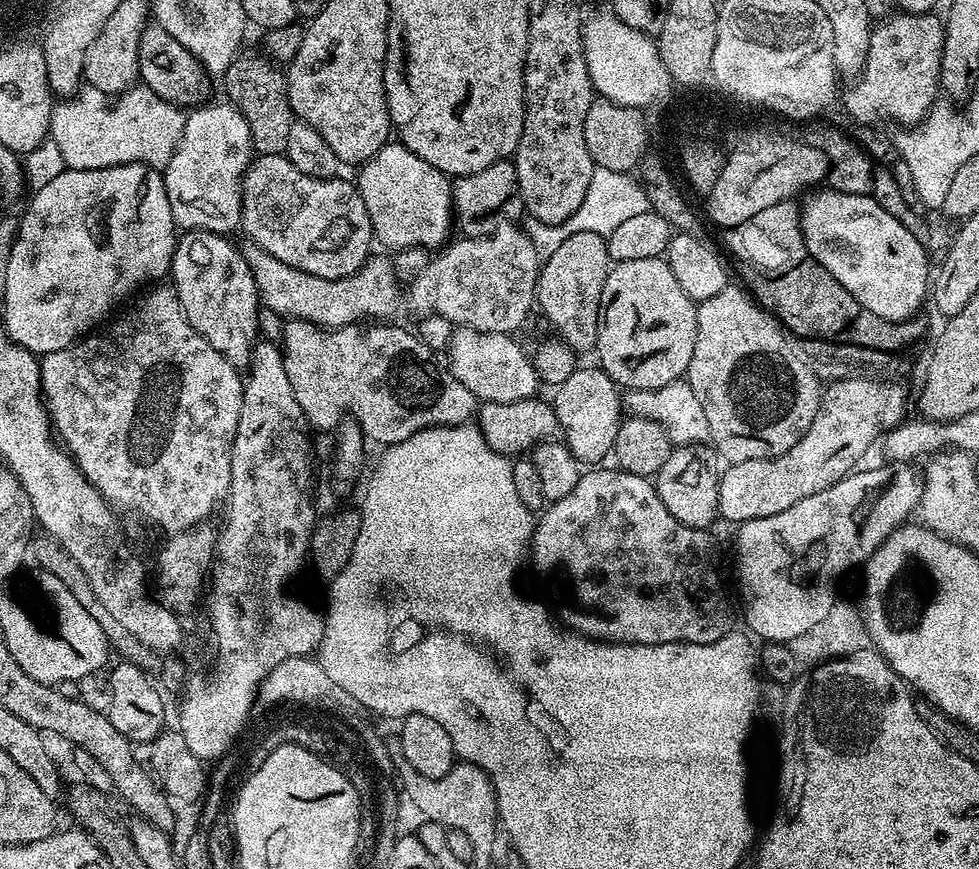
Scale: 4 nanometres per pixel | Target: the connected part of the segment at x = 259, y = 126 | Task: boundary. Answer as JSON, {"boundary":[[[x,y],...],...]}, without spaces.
{"boundary":[[[241,51],[232,60],[222,77],[227,99],[246,118],[250,126],[253,149],[259,155],[286,153],[286,142],[290,142],[290,126],[293,122],[292,107],[288,97],[288,78],[283,67],[269,60],[263,51]]]}

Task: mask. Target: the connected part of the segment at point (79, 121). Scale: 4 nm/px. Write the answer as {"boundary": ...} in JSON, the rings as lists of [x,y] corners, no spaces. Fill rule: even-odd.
{"boundary":[[[86,84],[75,96],[53,105],[49,139],[59,149],[65,167],[70,169],[94,170],[141,163],[158,170],[173,156],[185,118],[179,105],[165,102],[149,88],[134,86],[125,92],[108,93]]]}

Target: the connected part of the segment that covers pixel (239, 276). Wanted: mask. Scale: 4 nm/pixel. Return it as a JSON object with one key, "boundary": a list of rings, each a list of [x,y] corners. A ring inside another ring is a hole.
{"boundary":[[[185,231],[176,241],[170,280],[190,326],[237,370],[244,370],[258,339],[262,301],[243,251],[228,240],[231,239],[219,232]]]}

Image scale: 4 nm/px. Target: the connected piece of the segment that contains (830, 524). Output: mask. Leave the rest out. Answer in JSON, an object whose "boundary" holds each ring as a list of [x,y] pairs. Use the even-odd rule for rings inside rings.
{"boundary":[[[884,462],[881,468],[868,468],[865,472],[861,470],[853,470],[847,476],[843,476],[838,482],[834,482],[834,486],[826,486],[826,490],[818,490],[818,494],[810,494],[810,498],[802,498],[802,502],[794,502],[794,506],[789,506],[786,510],[782,510],[782,514],[770,514],[770,518],[754,518],[746,523],[739,525],[734,537],[734,545],[736,544],[736,580],[740,583],[740,596],[744,599],[744,612],[742,608],[742,620],[748,623],[747,631],[753,637],[761,636],[761,641],[771,642],[774,644],[788,644],[792,640],[800,640],[807,631],[812,630],[814,626],[831,614],[832,609],[838,603],[836,597],[836,579],[843,572],[848,572],[852,567],[863,565],[869,556],[874,554],[874,550],[880,548],[882,541],[891,534],[901,524],[909,519],[908,516],[917,511],[920,503],[920,495],[924,489],[924,482],[919,471],[912,469],[911,463],[891,463]]]}

